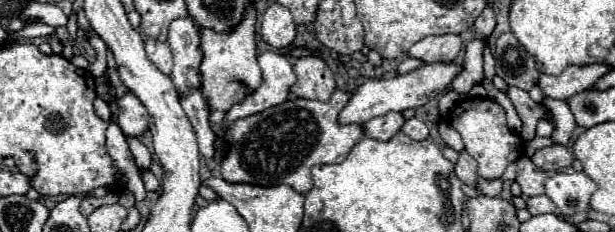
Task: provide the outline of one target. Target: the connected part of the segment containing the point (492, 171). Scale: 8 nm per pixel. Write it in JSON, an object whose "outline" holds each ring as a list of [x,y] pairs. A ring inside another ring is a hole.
{"outline":[[[465,98],[453,108],[449,122],[461,134],[465,150],[477,160],[479,176],[485,180],[501,178],[505,168],[523,154],[521,138],[509,130],[505,122],[505,110],[491,98]]]}

